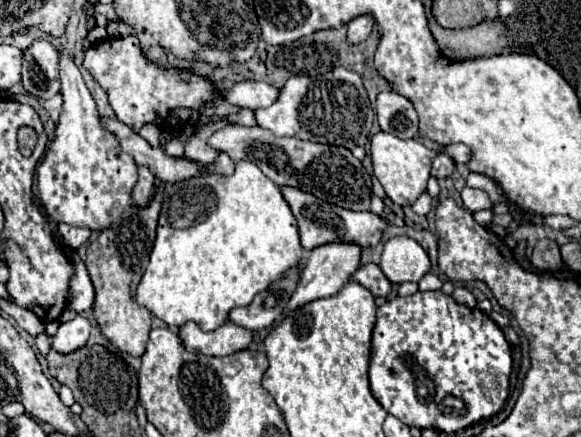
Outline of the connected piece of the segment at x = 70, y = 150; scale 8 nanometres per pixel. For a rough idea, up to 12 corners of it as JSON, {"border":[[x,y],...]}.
{"border":[[61,54],[63,106],[37,166],[51,222],[99,232],[133,204],[131,154]]}

